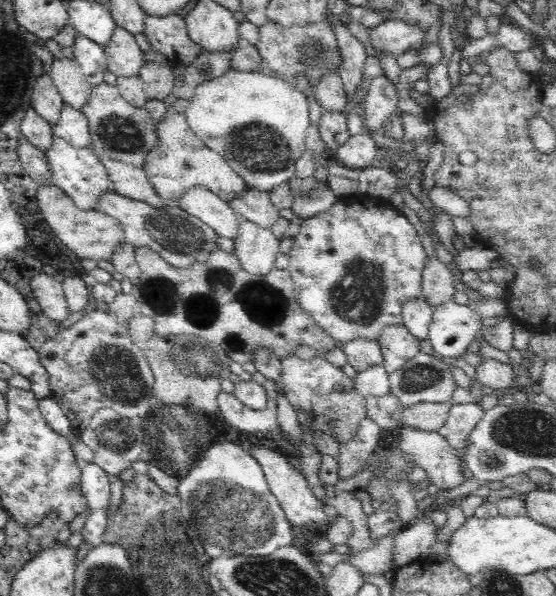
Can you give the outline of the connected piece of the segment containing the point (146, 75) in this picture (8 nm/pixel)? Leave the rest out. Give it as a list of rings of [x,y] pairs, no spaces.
[[[146,60],[141,66],[140,78],[144,81],[145,93],[148,98],[163,101],[171,95],[176,79],[171,69],[163,64]]]

